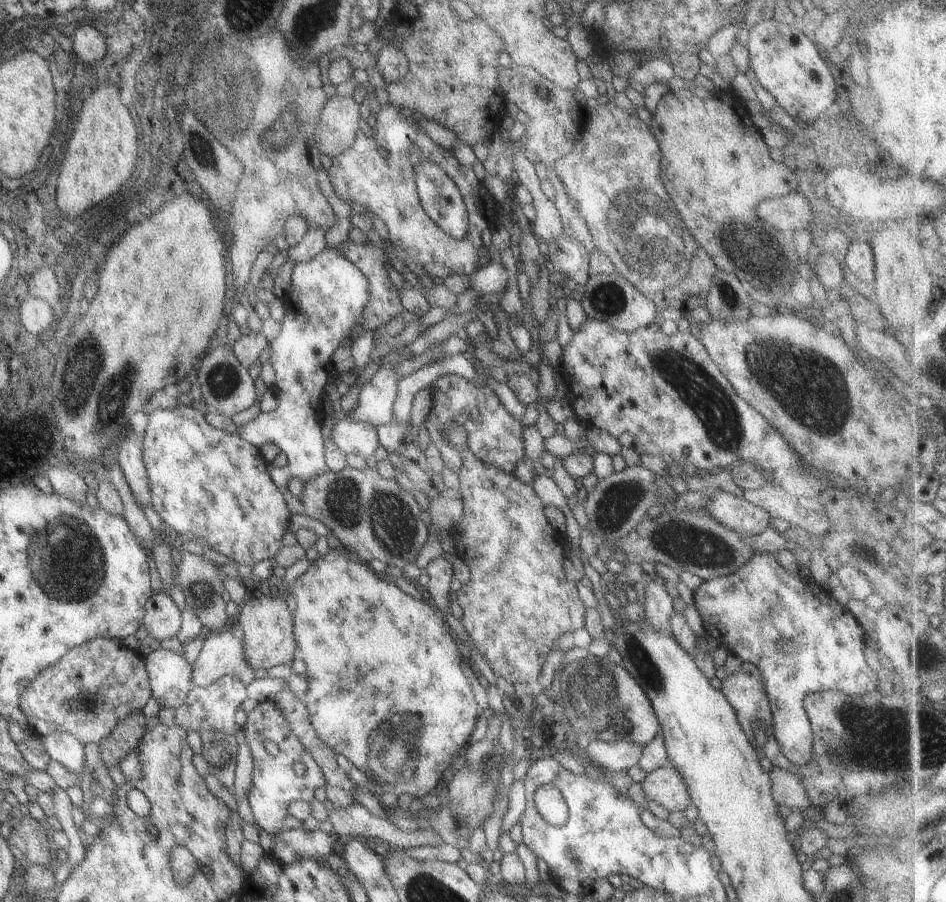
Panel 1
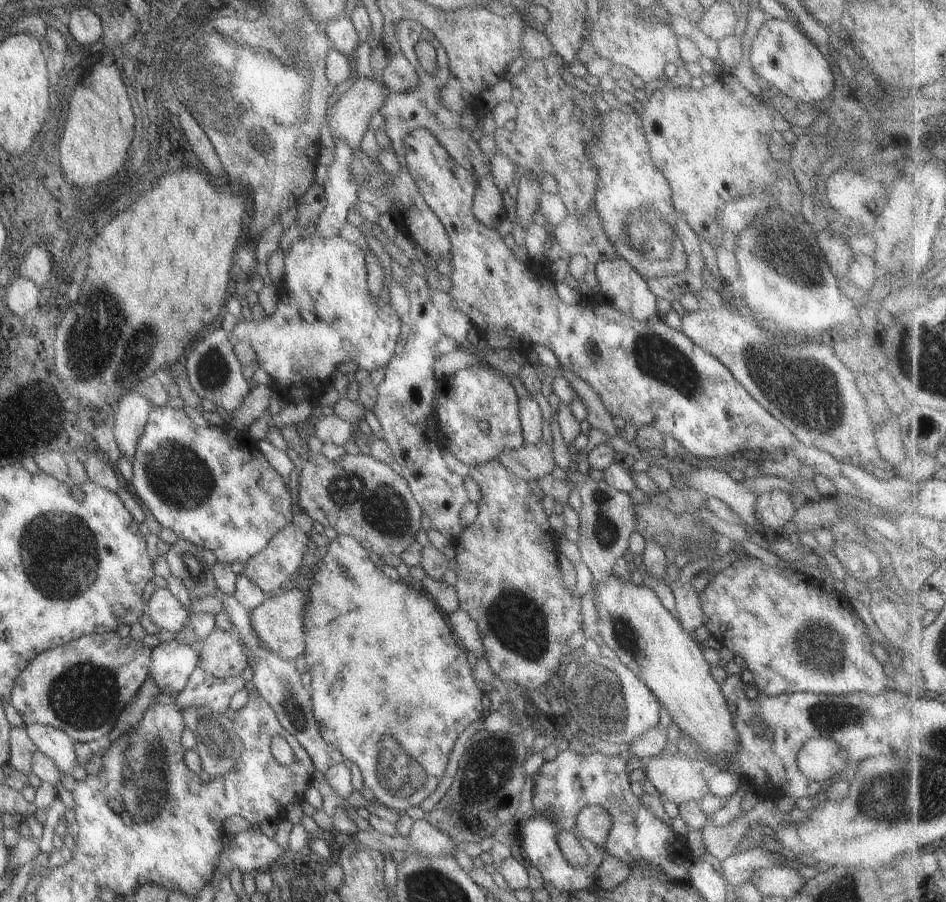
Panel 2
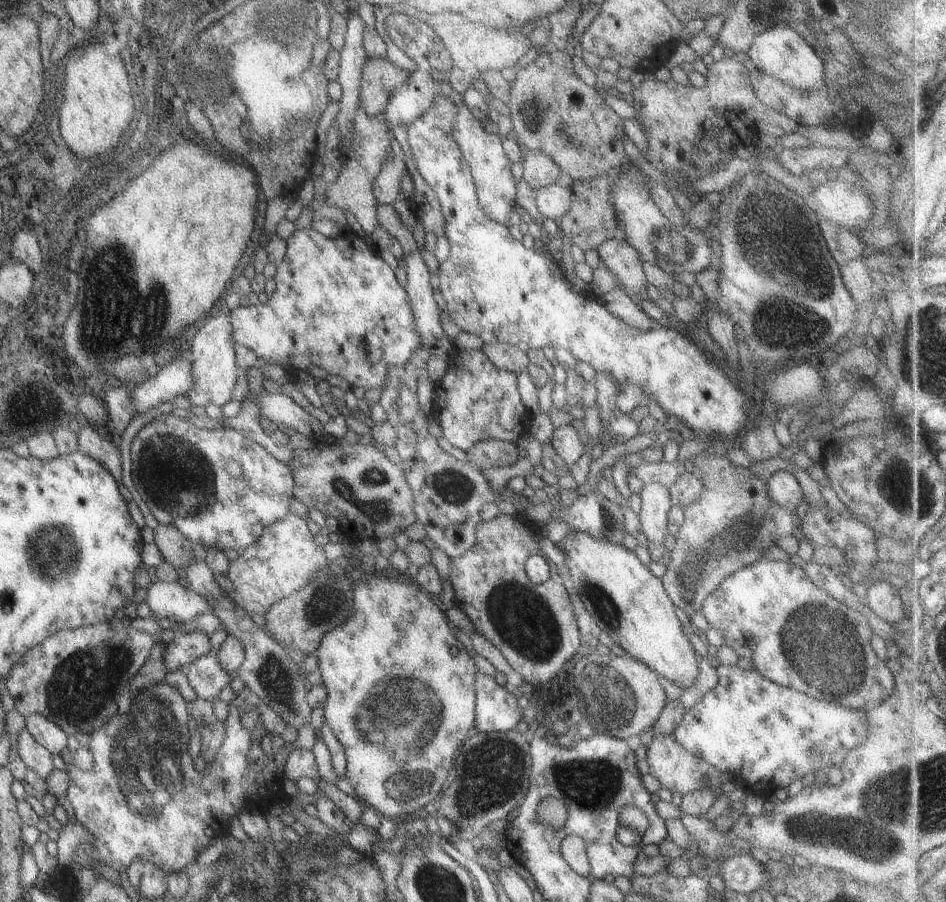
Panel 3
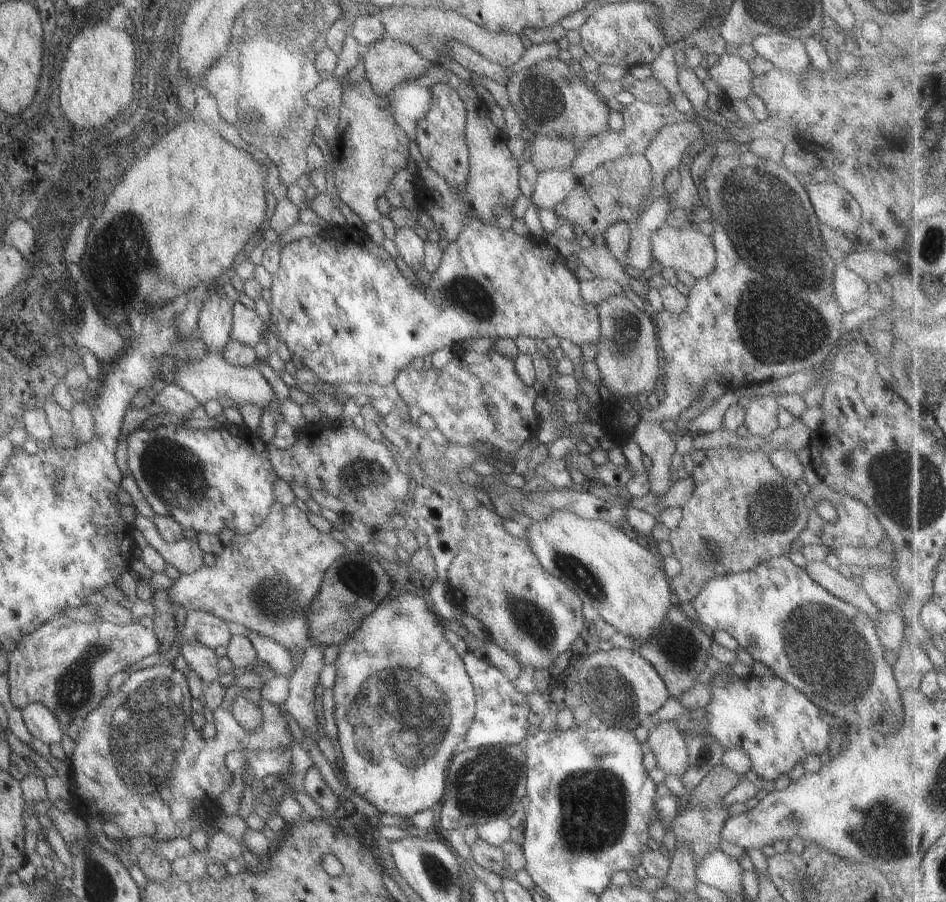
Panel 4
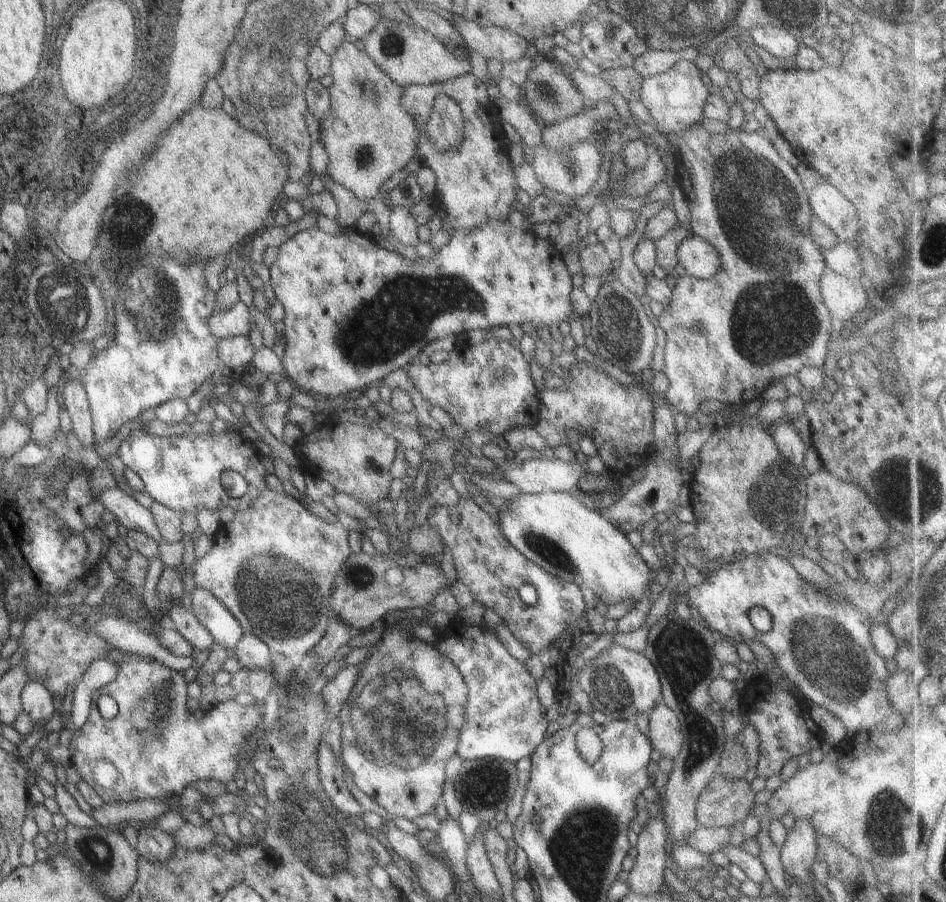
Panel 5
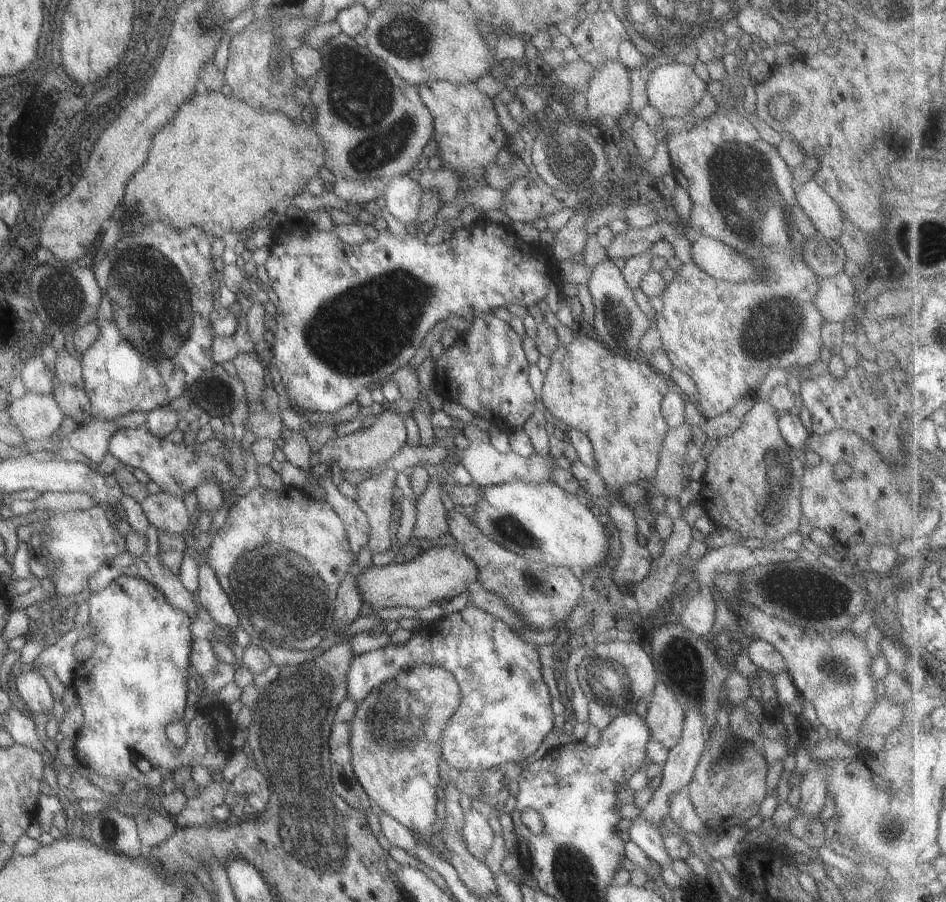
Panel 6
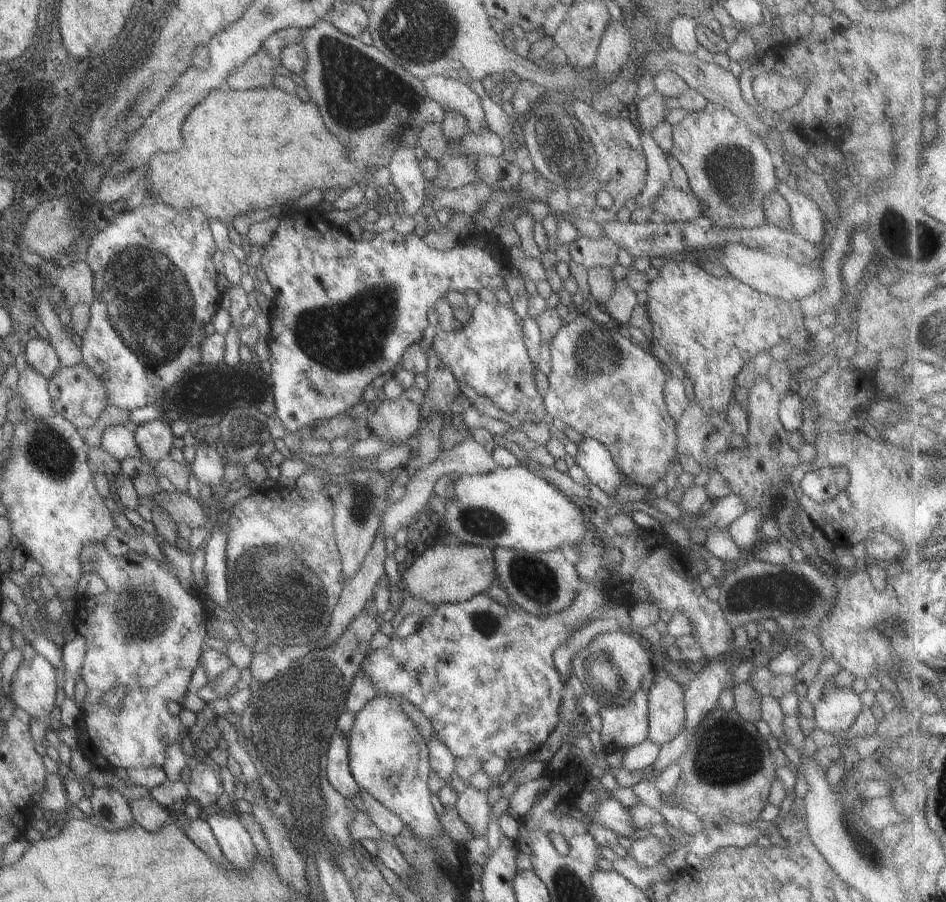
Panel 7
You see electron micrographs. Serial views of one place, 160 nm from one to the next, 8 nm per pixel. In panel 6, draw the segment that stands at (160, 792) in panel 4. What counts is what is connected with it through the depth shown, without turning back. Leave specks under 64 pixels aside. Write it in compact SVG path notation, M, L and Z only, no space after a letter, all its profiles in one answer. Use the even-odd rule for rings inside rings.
M119 575L114 578L109 585L98 593L91 593L86 601L86 607L88 608L88 620L89 624L92 624L97 631L95 636L89 636L93 640L92 652L89 658L81 662L77 668L72 671L71 687L77 695L78 705L81 708L83 721L79 731L76 733L74 740L74 755L77 758L81 768L85 768L103 778L111 778L111 780L118 780L119 782L125 782L127 779L133 779L139 787L146 786L148 788L154 788L159 785L164 776L172 774L172 772L179 767L203 766L209 772L209 774L217 772L223 768L223 764L227 762L227 755L223 752L221 746L219 746L219 740L215 736L215 726L205 720L199 713L195 713L192 720L185 722L186 741L181 747L175 747L171 741L165 736L165 726L171 724L171 722L179 722L183 716L183 709L185 706L185 693L187 690L186 684L189 678L187 673L188 656L190 653L190 642L193 640L195 634L198 632L195 625L192 625L189 617L180 610L169 606L168 602L165 602L165 597L155 587L152 587L148 582L137 580L135 577L127 575ZM134 757L143 757L150 764L150 770L147 772L140 772L134 765Z

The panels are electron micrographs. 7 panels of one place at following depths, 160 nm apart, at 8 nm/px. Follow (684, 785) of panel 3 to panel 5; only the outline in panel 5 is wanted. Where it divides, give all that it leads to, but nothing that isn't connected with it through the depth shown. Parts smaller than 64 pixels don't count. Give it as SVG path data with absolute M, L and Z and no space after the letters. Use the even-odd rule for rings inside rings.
M662 698L647 712L648 739L653 750L660 756L673 760L679 754L683 735L679 732L679 721L675 713L663 704Z

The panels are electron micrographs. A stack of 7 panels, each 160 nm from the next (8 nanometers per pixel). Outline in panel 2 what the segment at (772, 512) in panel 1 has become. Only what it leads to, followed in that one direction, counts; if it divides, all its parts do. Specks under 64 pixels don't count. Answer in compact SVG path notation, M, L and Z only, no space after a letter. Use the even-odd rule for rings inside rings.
M681 466L680 477L686 487L702 491L707 497L715 496L724 502L746 526L752 525L752 512L756 496L721 470L685 468Z

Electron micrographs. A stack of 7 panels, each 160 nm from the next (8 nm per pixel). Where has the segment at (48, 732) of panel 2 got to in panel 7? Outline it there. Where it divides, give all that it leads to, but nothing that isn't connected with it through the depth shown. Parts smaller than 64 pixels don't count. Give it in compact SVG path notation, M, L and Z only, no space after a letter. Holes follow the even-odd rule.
M37 653L30 659L21 658L11 676L9 696L14 706L29 718L47 721L57 690L54 666Z

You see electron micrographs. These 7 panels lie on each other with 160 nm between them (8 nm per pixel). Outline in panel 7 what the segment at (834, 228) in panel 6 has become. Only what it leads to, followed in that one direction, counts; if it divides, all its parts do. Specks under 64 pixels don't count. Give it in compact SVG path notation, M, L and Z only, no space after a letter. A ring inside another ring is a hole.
M778 180L776 193L787 202L789 208L789 230L800 238L817 245L824 236L825 215L808 197L798 189L789 188L786 182Z

